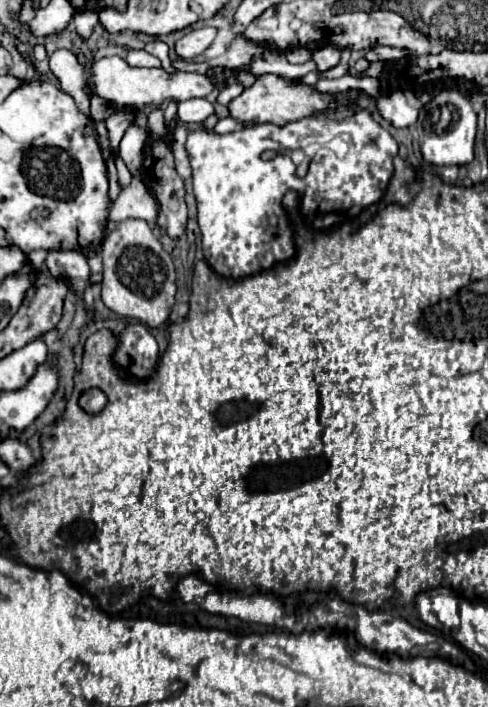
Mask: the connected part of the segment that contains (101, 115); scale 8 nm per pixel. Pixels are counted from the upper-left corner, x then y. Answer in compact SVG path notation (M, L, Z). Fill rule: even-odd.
M93 97L91 99L91 113L93 113L95 121L105 121L113 111L111 111L111 107L107 107L107 103L103 103L103 99Z

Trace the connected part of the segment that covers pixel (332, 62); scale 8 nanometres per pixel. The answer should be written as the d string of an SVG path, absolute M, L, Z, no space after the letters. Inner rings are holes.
M323 45L315 51L315 63L319 71L325 71L329 67L335 67L339 63L339 47L335 45Z

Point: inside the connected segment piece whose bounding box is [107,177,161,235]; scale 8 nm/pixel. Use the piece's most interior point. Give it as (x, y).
(135, 202)

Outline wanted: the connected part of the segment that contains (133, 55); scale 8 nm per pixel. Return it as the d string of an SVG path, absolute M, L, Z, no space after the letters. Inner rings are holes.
M129 51L127 63L131 63L133 67L161 67L161 61L147 51Z

